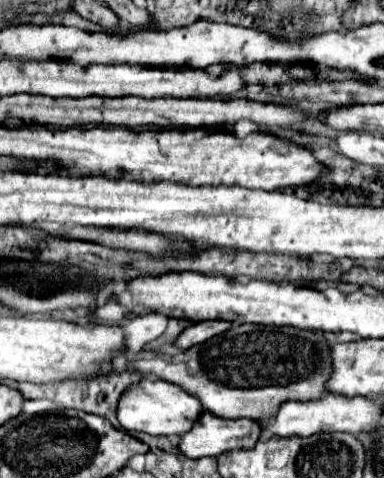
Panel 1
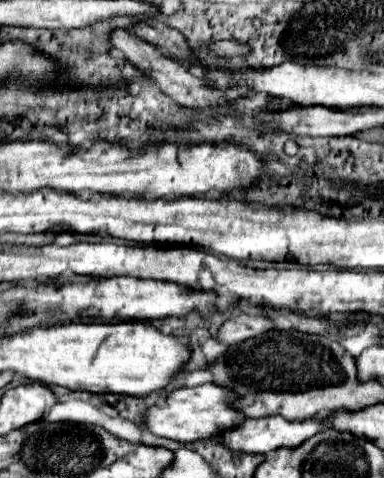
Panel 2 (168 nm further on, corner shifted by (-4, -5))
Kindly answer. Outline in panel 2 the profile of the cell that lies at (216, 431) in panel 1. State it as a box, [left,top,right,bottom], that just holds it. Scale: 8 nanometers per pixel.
[218,416,330,454]

